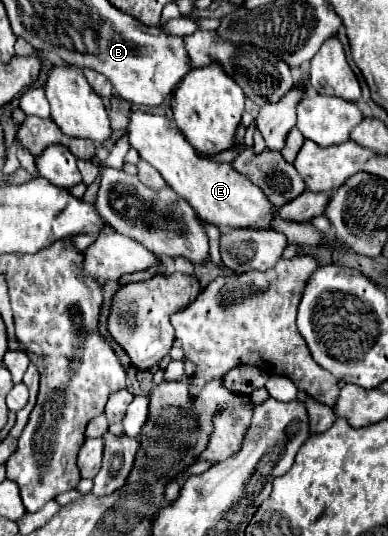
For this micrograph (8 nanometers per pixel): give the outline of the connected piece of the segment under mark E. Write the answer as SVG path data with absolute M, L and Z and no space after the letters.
M132 110L130 114L130 124L128 124L128 136L132 148L140 152L140 156L150 162L166 180L166 184L188 204L196 210L196 214L218 228L270 228L270 230L280 230L288 236L290 244L298 246L314 246L320 242L330 242L338 244L334 238L324 236L318 232L310 222L296 224L296 222L286 222L286 220L274 220L272 218L272 204L266 200L264 192L252 184L244 174L236 172L230 164L218 164L206 158L200 158L190 142L182 136L182 132L172 126L164 116L156 114L146 114L142 110Z

